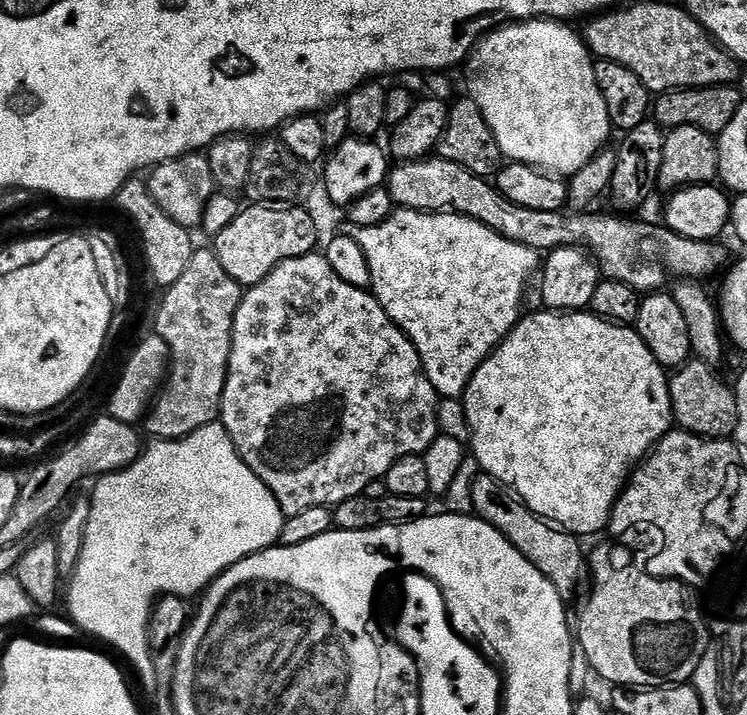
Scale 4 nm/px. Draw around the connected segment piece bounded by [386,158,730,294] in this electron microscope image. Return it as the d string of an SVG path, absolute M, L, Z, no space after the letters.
M439 158L406 160L397 163L388 173L386 187L397 209L409 208L415 212L453 212L459 216L469 216L490 226L490 230L522 246L532 248L538 254L550 253L555 248L583 248L590 253L592 259L600 267L600 275L603 279L626 282L626 286L630 286L641 294L661 291L669 283L668 272L673 272L676 278L700 282L705 279L703 276L712 276L720 271L723 273L730 264L728 252L723 248L723 243L682 238L671 232L667 226L655 228L652 224L634 224L618 216L599 216L596 210L588 210L583 214L572 214L576 216L568 216L567 211L526 210L526 206L517 206L515 202L510 202L510 198L502 198L502 194L496 189L491 179L478 174L470 174L470 170L462 170L462 166Z

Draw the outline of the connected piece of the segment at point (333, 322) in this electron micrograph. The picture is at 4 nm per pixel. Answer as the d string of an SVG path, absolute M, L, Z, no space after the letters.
M309 254L282 262L266 279L241 295L238 314L234 318L234 338L218 420L230 434L246 466L250 466L250 470L262 478L270 494L274 494L285 517L302 514L302 510L310 510L310 506L335 506L346 502L346 498L362 496L370 482L384 479L387 471L404 455L423 454L441 435L438 420L441 401L430 378L426 378L418 350L414 350L408 335L390 319L386 310L382 310L368 288L342 282L342 278L334 274L334 266L330 266L327 255Z

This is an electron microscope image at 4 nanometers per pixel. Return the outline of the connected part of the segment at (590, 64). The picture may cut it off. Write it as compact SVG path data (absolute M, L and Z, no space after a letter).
M547 18L505 24L489 32L472 49L472 54L466 61L466 68L469 68L467 95L474 102L478 102L490 130L494 130L494 138L498 138L498 146L504 151L505 157L509 161L518 164L530 164L533 168L539 168L561 178L571 178L578 170L582 170L582 166L586 166L586 162L590 162L590 158L597 156L600 149L609 143L608 135L613 135L614 132L610 118L606 114L606 102L602 98L602 90L598 90L596 65L588 51L588 45L584 43L579 31L571 32L568 28L571 27L567 23Z

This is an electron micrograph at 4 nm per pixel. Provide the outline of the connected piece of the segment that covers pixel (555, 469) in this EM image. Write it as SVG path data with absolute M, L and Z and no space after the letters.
M588 310L565 313L539 311L533 316L525 315L508 333L505 340L500 342L500 346L485 358L482 366L478 366L474 378L470 378L468 389L462 397L469 429L472 432L470 452L471 455L472 452L476 455L477 462L484 467L481 469L487 475L511 488L536 516L563 528L565 532L570 532L577 538L585 538L584 536L592 536L595 532L600 532L603 528L605 531L609 527L612 507L628 483L630 473L669 432L673 431L672 403L668 389L670 376L654 358L654 354L650 354L646 342L642 342L635 327L613 324Z

